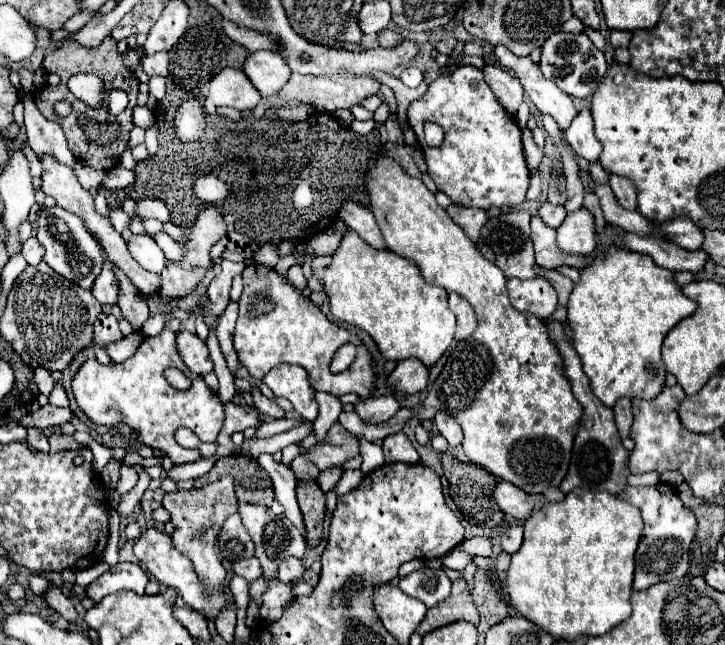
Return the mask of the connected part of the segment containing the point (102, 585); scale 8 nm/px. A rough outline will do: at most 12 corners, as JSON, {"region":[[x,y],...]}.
{"region":[[119,562],[87,586],[101,602],[119,590],[145,594],[149,576],[139,564]]}

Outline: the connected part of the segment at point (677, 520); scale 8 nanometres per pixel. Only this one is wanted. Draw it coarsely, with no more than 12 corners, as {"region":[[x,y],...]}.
{"region":[[669,484],[627,486],[645,528],[635,590],[689,574],[695,514]]}

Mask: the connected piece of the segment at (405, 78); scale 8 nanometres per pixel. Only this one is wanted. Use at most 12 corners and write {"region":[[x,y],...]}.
{"region":[[409,66],[399,78],[405,86],[417,88],[421,82],[419,68]]}

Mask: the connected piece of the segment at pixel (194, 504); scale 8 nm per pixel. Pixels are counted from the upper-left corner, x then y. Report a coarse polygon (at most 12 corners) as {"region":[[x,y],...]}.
{"region":[[233,476],[165,494],[173,546],[205,588],[225,568],[215,556],[223,522],[237,512]]}

